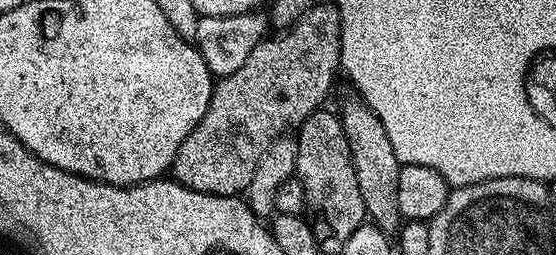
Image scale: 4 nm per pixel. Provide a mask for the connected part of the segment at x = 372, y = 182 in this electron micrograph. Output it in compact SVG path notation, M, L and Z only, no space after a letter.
M357 96L343 100L340 117L356 172L356 184L360 184L360 196L364 196L367 219L384 231L397 231L403 221L398 211L398 185L402 166L396 160L396 152L392 152L392 140L388 140L388 132L384 132L380 116L376 116L369 104Z

